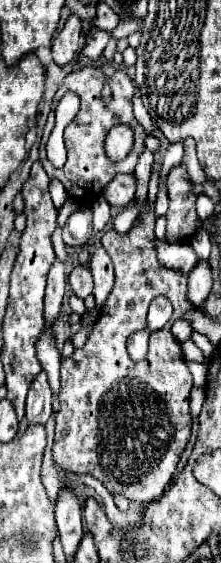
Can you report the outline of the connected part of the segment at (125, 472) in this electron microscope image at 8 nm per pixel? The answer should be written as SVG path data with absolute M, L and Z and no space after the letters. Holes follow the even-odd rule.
M154 205L146 209L146 213L140 215L140 223L130 229L130 233L116 233L110 229L102 237L102 245L112 257L114 263L114 289L106 301L106 305L100 311L100 319L96 321L92 333L88 335L88 341L84 347L76 349L70 357L62 359L60 367L60 413L56 419L56 439L54 439L54 461L62 467L62 453L64 453L64 467L68 471L76 473L90 473L96 479L100 479L110 493L122 493L132 501L138 503L150 503L158 499L164 489L172 483L172 477L176 473L176 465L180 461L180 455L190 439L192 431L192 415L190 415L190 389L192 389L192 375L186 367L184 353L180 343L170 331L170 325L174 319L180 319L192 303L186 299L186 275L166 269L156 259L154 249ZM164 295L170 299L174 313L170 321L150 333L150 345L148 355L142 361L132 361L126 351L128 333L136 333L146 329L146 313L148 305L154 297Z

